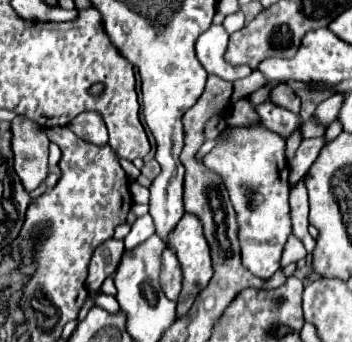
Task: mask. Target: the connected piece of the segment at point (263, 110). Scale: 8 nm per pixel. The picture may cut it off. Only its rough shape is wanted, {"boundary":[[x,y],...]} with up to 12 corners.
{"boundary":[[272,102],[256,106],[260,124],[288,140],[300,116]]}

